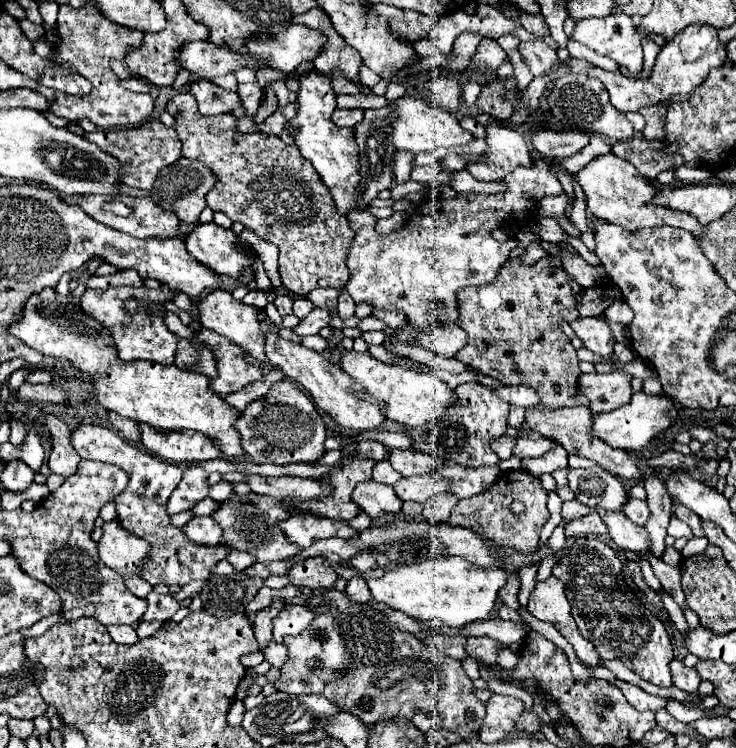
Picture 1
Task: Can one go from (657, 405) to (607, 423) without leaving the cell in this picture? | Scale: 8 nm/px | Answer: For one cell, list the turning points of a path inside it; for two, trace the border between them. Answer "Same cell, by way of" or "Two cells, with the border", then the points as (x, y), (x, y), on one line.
Same cell, by way of (629, 427)

